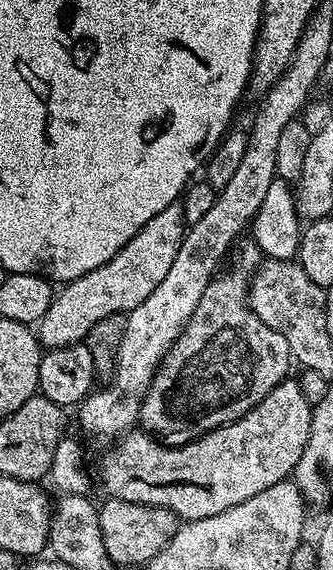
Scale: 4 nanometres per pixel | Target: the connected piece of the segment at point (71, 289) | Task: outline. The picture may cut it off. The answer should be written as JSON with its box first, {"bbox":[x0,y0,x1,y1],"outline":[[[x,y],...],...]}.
{"bbox":[37,202,185,348],"outline":[[[175,202],[149,225],[142,227],[105,265],[85,273],[79,279],[64,282],[55,292],[49,309],[45,309],[45,317],[37,324],[37,336],[44,348],[68,347],[86,340],[89,329],[110,315],[122,315],[137,309],[161,280],[169,273],[173,260],[177,258],[177,249],[181,249],[181,241],[185,234],[182,202]]]}

